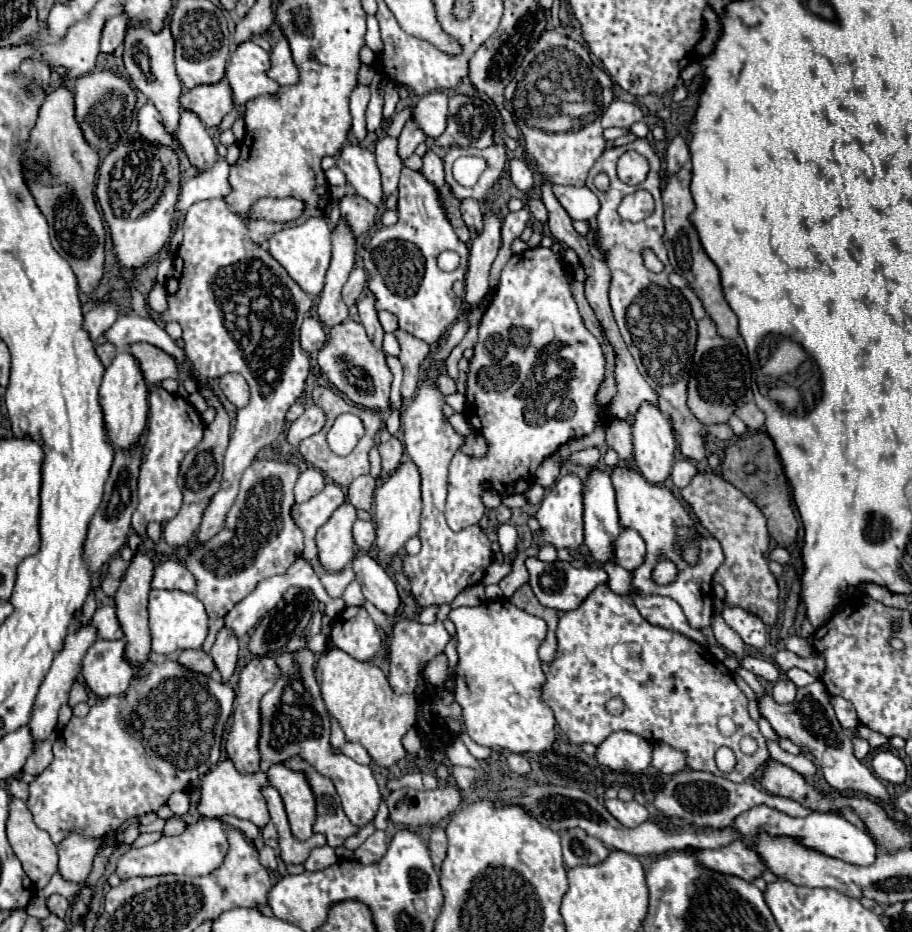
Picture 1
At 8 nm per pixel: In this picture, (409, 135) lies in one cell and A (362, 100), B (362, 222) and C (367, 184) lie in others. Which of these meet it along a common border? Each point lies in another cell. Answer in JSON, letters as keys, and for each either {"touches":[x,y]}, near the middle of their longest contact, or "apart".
{"A":"apart","B":"apart","C":"apart"}

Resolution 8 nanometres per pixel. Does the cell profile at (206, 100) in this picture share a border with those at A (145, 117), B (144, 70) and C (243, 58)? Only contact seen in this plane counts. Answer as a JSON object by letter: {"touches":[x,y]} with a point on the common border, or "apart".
{"A":"apart","B":{"touches":[179,99]},"C":{"touches":[231,90]}}

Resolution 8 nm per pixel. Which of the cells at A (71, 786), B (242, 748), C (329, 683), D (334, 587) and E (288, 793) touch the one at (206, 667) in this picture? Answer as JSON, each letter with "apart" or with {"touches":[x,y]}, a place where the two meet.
{"A":{"touches":[191,669]},"B":"apart","C":"apart","D":"apart","E":"apart"}

